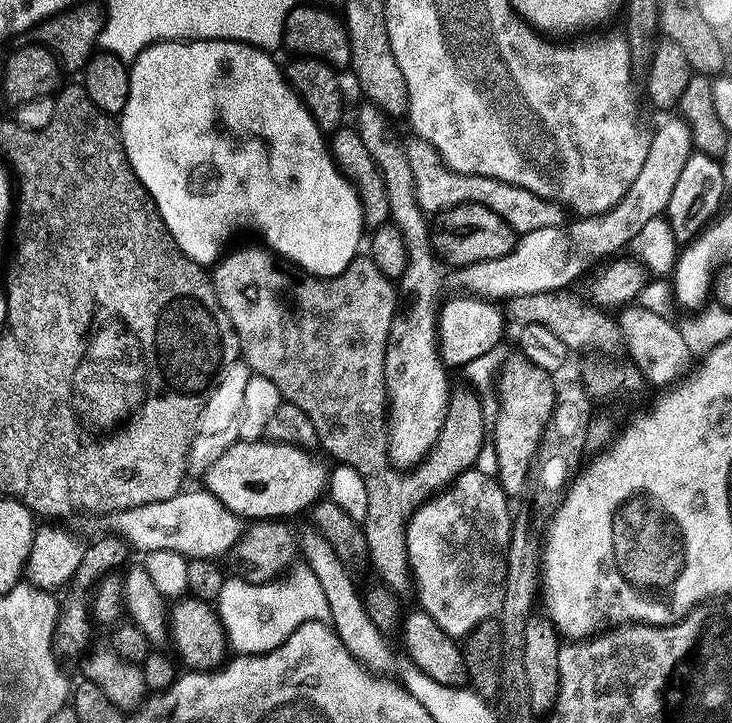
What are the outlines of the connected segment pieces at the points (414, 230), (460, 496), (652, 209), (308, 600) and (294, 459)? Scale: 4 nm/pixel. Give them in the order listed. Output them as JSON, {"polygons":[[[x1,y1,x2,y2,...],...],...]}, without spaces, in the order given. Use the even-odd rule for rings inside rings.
{"polygons":[[[364,102,364,105,356,112,356,121,354,121,354,127,356,133,362,138,362,142,366,146,366,150,370,150,370,158,374,158,374,162,378,162,378,170,382,170,382,182,386,182,386,195,390,201,390,223,394,226,398,226,398,230,402,230,402,238,406,241,406,270,402,270,400,279,398,281,398,292,402,297,402,307,397,311,396,317,392,319,392,325,390,326,390,334,388,335,388,341,386,342,386,350,384,351,384,381,386,382,386,394,388,395,388,457,392,463,393,468,399,468,401,470,411,470,416,465,421,464,422,461,427,458,428,453,431,452,432,447,436,444,436,439,440,437,440,431,444,428,446,422,446,414,448,413,448,401,450,399,450,387,448,388,448,375,450,375,449,369,444,363,444,359,440,356,440,306,442,303,442,295,440,291,444,288,444,271,446,271,445,265,442,263,439,256,436,255,436,246,434,243,434,233,432,225,430,223,429,213,424,212,420,208,419,202,416,201,416,179,414,174,410,170,410,162,408,161,408,149,400,140,396,137,396,132,392,129,393,121,390,119,388,113,384,112,378,105,371,102]],[[470,468,453,480,447,488,436,493,408,519,406,530,406,554,410,569,410,580,420,599,419,607,447,636,468,636,482,622,493,619,504,601,504,573,506,553,512,537,514,519,508,509,510,499,503,492,497,477,479,468]],[[679,115,673,116,662,119,654,134,651,133,638,178,630,182,630,190,626,190,624,197,610,211,600,216,576,218,573,224,565,222,558,228,523,233,510,254,459,269,455,274,457,282,464,287,461,289,493,302,508,302,520,295,567,289,595,260,615,257,619,248,627,249,650,218,667,213,670,194,674,194,674,185,693,154,694,142,688,123]],[[307,566,293,567,291,571,273,580,271,584,251,584,243,578,225,579,218,601,218,615,224,627,224,634,228,637,231,651,236,654,272,652,282,642,286,642,286,638,298,626,311,620,328,622,331,618,326,595,322,592,318,578]],[[267,438,237,439,210,467,204,469,203,487,226,510,249,521,288,518,295,512,311,509,325,495,329,469,311,451,292,444,274,444]]]}

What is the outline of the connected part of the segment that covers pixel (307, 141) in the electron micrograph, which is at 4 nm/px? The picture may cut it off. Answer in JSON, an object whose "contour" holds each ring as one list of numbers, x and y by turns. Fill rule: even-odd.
{"contour":[[201,40,198,46,188,46,184,56,168,56,164,64,156,64,152,68,152,80,132,81,132,92,118,120,120,136,124,139,124,149,128,155,130,166,134,174,146,186,146,190,154,198,156,208,160,212,162,222,168,228,168,232,174,238,178,247,191,258,195,264,201,266,215,265,225,251,224,243,235,234,239,228,253,228,260,232,265,245,271,248,277,256,283,256,285,260,303,268,304,271,314,276,337,276,342,274,350,266,350,262,356,259,362,248,360,235,365,235,366,225,364,211,360,205,360,199,352,181,348,180,340,169,336,167,335,160,326,136,315,119,308,112,308,108,297,96,295,89,285,80,285,73,281,65,276,65,271,60,269,53,262,48,255,48,252,44,241,44,239,40]]}

